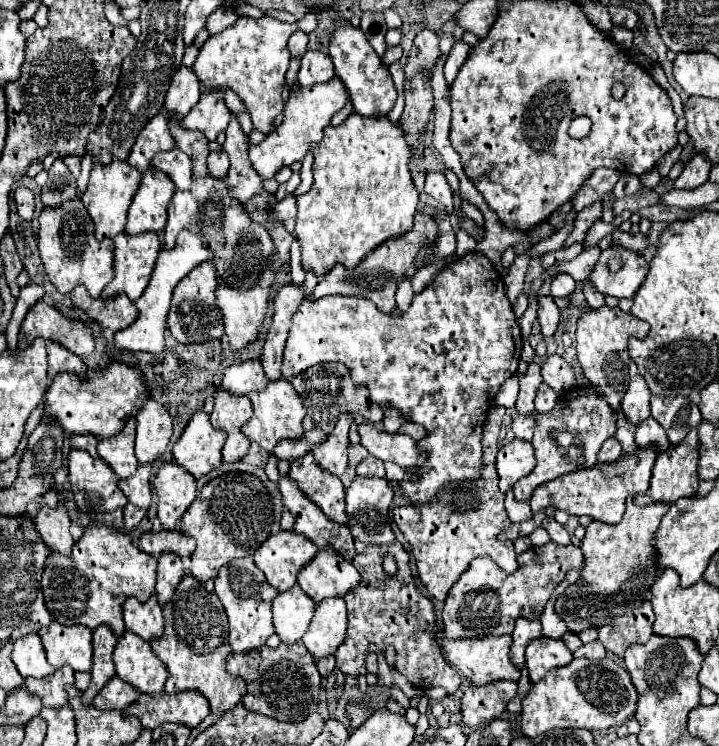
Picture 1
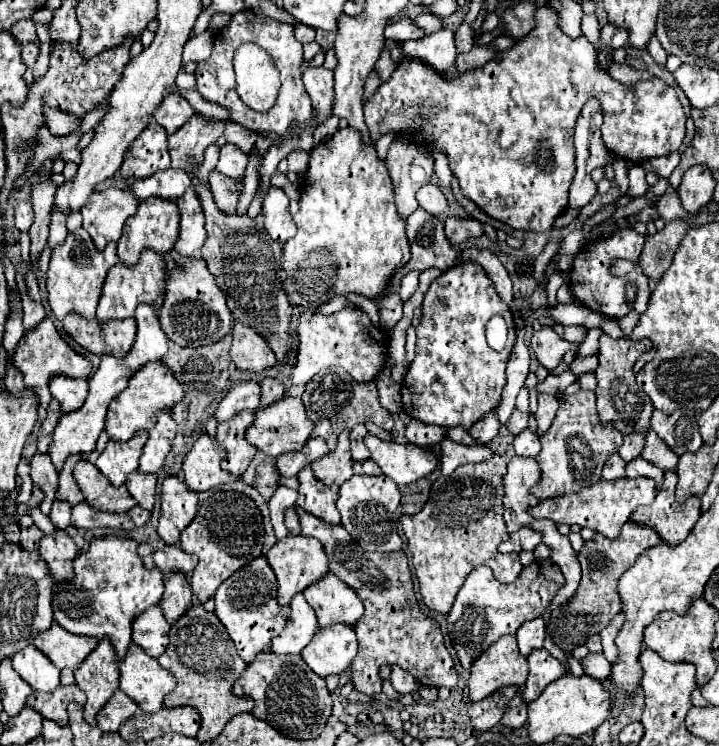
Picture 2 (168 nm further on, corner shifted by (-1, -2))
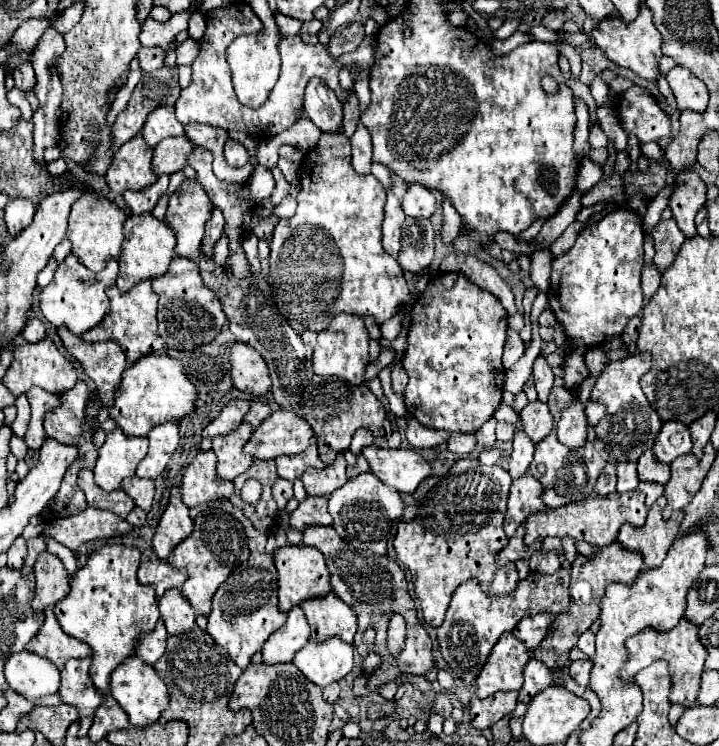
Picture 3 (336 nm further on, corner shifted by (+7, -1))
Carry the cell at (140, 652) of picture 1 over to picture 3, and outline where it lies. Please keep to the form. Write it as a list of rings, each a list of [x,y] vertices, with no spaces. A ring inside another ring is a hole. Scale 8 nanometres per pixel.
[[[130,655],[126,661],[122,661],[114,669],[112,679],[110,679],[110,693],[120,703],[120,707],[128,713],[130,723],[134,727],[146,727],[146,725],[158,721],[160,713],[166,709],[166,703],[168,703],[166,683],[158,677],[158,673],[154,671],[154,667],[146,665],[136,655]]]

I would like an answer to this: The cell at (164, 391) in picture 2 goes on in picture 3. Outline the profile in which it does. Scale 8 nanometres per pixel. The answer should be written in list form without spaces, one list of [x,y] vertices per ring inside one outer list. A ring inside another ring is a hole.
[[[150,353],[122,373],[122,381],[116,387],[114,405],[108,409],[108,417],[124,431],[124,435],[144,437],[150,427],[166,421],[178,421],[186,413],[192,413],[194,401],[196,389],[184,375],[182,365],[164,353]]]

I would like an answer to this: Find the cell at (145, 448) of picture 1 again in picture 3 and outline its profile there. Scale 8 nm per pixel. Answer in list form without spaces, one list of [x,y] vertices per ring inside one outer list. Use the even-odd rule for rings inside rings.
[[[176,423],[156,425],[150,429],[148,439],[150,439],[150,449],[148,449],[146,457],[138,463],[136,475],[146,477],[146,479],[156,479],[164,471],[164,467],[170,461],[170,455],[174,453],[174,449],[180,443],[178,425]]]

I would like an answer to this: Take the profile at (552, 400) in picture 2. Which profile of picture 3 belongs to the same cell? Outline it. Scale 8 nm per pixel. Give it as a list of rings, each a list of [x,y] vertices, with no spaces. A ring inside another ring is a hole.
[[[534,401],[534,403],[528,403],[522,411],[522,421],[524,421],[524,433],[534,441],[542,441],[550,429],[552,429],[552,415],[550,415],[550,409],[546,403],[540,403],[540,401]]]

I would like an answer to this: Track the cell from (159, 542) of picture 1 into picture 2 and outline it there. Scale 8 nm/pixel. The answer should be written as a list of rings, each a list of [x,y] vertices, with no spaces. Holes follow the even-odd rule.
[[[164,546],[164,550],[158,550],[152,556],[144,558],[146,568],[158,568],[164,574],[168,574],[168,572],[192,574],[196,564],[198,564],[198,560],[194,562],[192,556],[182,552],[178,546]]]

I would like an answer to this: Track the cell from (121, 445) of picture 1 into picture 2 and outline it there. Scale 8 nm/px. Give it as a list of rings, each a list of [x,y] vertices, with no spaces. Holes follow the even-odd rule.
[[[138,432],[138,436],[132,438],[130,442],[110,440],[108,446],[104,448],[104,452],[100,454],[100,458],[96,460],[96,466],[100,468],[100,472],[114,486],[122,486],[126,482],[128,474],[138,470],[138,460],[140,460],[142,448],[146,444],[146,436],[148,436],[148,432]]]

